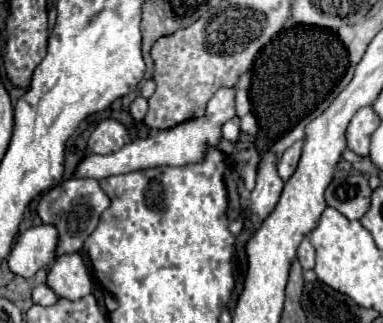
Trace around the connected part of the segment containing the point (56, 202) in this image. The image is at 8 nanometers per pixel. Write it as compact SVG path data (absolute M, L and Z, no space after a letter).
M69 178L59 182L55 188L51 188L47 194L41 196L37 204L37 214L43 220L43 224L53 224L59 232L57 238L57 256L69 254L69 252L81 252L83 242L87 236L97 228L101 212L109 206L109 196L101 190L99 182L93 178Z

